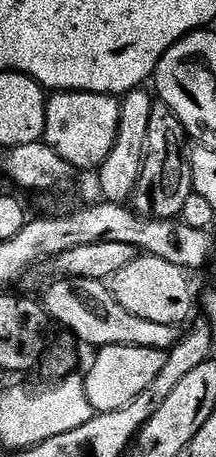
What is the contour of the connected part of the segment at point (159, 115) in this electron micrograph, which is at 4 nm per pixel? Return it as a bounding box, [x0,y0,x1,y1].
[131,101,193,219]

